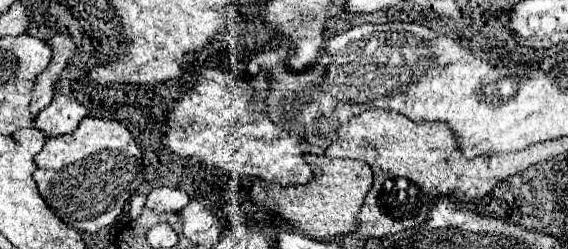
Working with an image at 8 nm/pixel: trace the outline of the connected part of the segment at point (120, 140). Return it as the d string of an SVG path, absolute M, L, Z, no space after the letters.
M89 116L79 122L73 134L49 138L43 150L35 156L35 164L37 170L33 172L33 180L37 182L41 198L65 224L71 224L79 232L99 232L111 226L123 214L125 204L137 192L145 174L141 150L131 138L129 130L119 122Z

